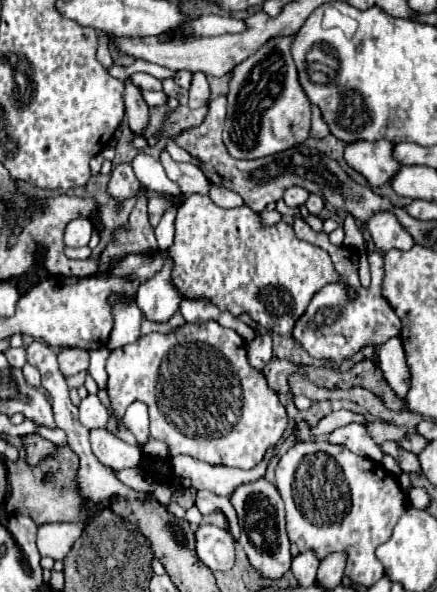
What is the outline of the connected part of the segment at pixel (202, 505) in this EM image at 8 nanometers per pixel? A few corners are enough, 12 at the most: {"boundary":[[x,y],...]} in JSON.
{"boundary":[[199,491],[195,505],[203,515],[223,511],[232,522],[233,539],[239,541],[241,529],[228,497]]}

